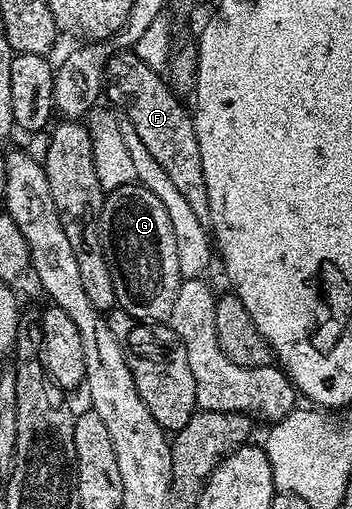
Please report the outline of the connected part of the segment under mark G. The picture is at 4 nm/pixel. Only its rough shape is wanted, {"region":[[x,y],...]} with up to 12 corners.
{"region":[[107,192],[99,243],[118,309],[166,323],[181,277],[161,200]]}

